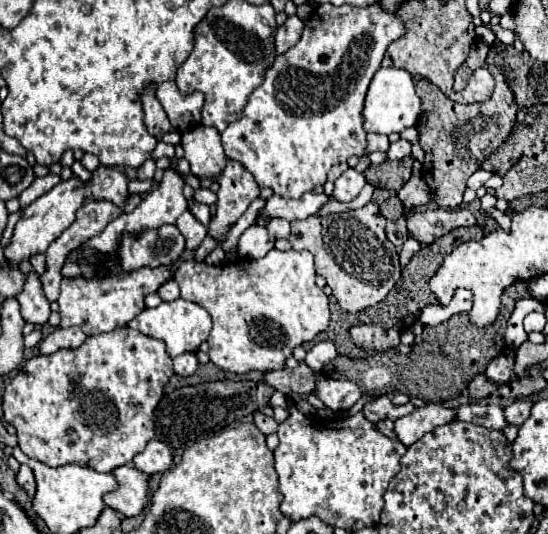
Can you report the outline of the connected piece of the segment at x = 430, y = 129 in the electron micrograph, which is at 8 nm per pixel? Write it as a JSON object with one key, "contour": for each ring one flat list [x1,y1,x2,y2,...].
{"contour":[[480,41,472,43,472,49,468,53,468,59,460,67,460,71,474,71,478,67,486,67,494,81,496,81,496,91,492,97,484,103,474,103,474,105,460,105,450,101,440,89,426,79,416,81,416,93,422,99,422,113,426,115,424,123,418,123,416,129,420,133,420,147,424,149,424,165,422,165,422,177,430,187,430,197,434,203,440,207,454,209,462,203,462,193,466,189,468,177,480,169,482,161,496,151,508,133,512,131,512,125,516,121,516,111,518,105,514,103,512,91,508,89,504,75,500,73,498,67,486,65,484,59,488,55,488,47]]}

